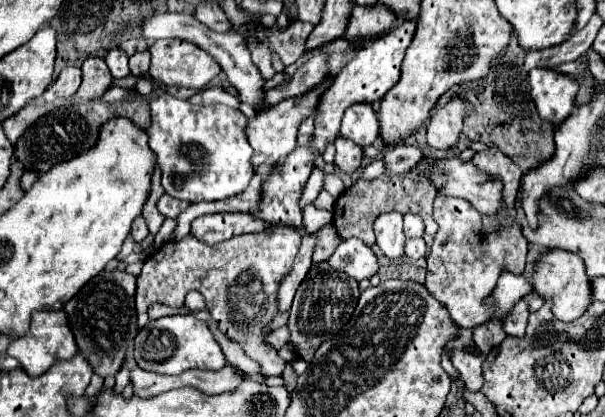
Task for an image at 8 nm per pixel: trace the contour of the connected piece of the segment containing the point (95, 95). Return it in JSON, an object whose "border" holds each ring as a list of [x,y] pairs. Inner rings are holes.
{"border":[[[88,57],[82,63],[82,85],[76,95],[82,101],[102,99],[102,95],[106,93],[106,89],[110,89],[110,85],[112,85],[112,75],[104,59]]]}

